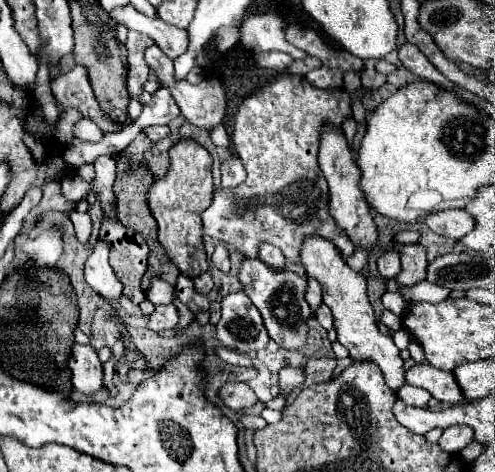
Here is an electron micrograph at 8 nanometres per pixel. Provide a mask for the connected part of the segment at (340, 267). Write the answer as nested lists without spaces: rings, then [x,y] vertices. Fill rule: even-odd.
[[[307,238],[303,242],[301,248],[301,262],[307,270],[309,276],[317,278],[323,286],[323,302],[331,308],[333,312],[333,324],[337,330],[337,342],[343,344],[353,360],[373,360],[383,376],[385,382],[391,390],[399,390],[405,384],[405,368],[403,368],[403,360],[399,356],[399,348],[395,346],[391,336],[383,336],[377,330],[375,324],[375,314],[373,314],[373,306],[367,298],[367,282],[361,274],[357,274],[355,270],[351,270],[347,266],[347,262],[341,258],[339,250],[323,240],[323,238]]]

